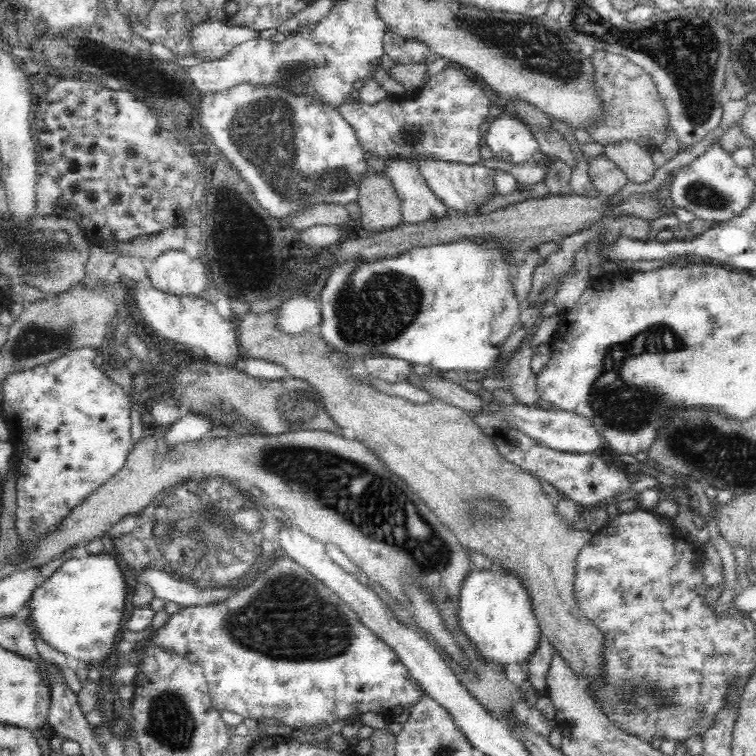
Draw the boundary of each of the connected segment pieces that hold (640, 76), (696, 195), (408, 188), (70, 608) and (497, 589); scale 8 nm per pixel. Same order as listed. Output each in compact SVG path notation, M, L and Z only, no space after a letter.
M596 49L590 59L594 94L597 94L596 100L597 96L600 96L604 102L604 118L598 126L590 130L592 138L604 147L626 140L638 143L651 154L656 152L658 146L666 140L666 131L670 124L666 107L660 100L652 77L641 66L620 54Z
M718 141L688 166L675 171L668 192L676 207L685 208L700 220L716 224L732 220L750 204L755 181L746 174L746 169L734 162L732 155L720 146Z
M392 159L386 161L385 166L385 176L391 180L401 200L402 225L449 218L446 217L446 205L428 188L418 164L404 159Z
M110 554L102 556L88 556L82 560L66 560L50 578L37 586L25 604L29 611L24 611L23 615L29 613L32 619L31 628L38 633L38 636L58 652L66 656L72 656L80 662L96 662L102 666L102 660L108 658L108 652L116 640L116 634L120 630L122 614L124 614L124 598L126 598L126 581L118 568L118 560L112 558Z
M472 567L468 577L463 580L459 594L458 620L462 632L476 645L476 652L480 653L482 661L498 662L502 666L508 664L524 664L529 658L534 648L537 648L538 638L541 636L538 621L532 612L532 601L528 596L528 591L524 590L522 581L518 577L509 575L509 572L502 568L493 567L490 570L479 570Z

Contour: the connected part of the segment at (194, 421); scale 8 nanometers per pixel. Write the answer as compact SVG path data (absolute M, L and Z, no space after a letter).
M190 412L182 413L180 420L166 432L164 436L164 445L166 449L178 449L188 443L200 441L208 436L214 423L206 416L198 416Z

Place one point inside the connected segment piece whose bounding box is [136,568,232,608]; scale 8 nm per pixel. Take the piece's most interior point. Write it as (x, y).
(164, 586)

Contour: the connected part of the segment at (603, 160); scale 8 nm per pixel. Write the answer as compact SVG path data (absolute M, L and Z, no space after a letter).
M604 154L589 158L587 162L592 184L600 193L614 195L629 182L626 173Z

